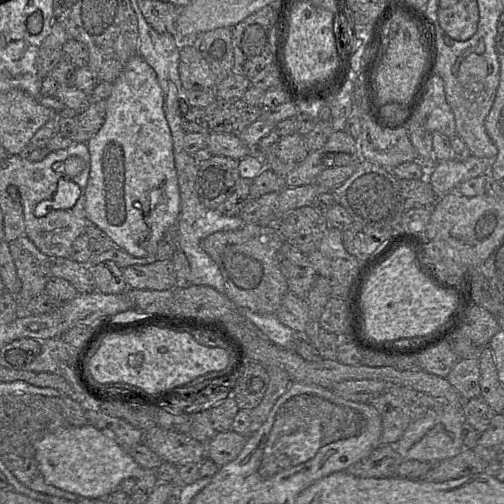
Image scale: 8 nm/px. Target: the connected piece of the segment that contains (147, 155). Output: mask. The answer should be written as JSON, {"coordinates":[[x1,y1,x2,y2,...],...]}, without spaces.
{"coordinates":[[138,54,133,55,124,69,113,82,111,95,106,100,105,120,100,130,87,142,90,154,90,174,85,194,85,213,88,223,92,223,102,230,113,242,134,257,153,256,160,246,160,242,167,233,174,231,181,209,180,189,174,161,173,140,170,127,164,113,163,92,157,80,155,71]]}

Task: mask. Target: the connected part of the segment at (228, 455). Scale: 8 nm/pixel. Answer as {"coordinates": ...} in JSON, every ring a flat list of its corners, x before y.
{"coordinates":[[233,430,216,433,206,443,206,457,212,459,219,467,224,466,239,455,246,443,246,438,246,435]]}

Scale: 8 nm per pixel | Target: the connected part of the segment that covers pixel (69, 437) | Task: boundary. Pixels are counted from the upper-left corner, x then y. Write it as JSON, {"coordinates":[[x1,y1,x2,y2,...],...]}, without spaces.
{"coordinates":[[87,423,83,426,58,429,47,434,36,448,38,468,46,483,61,490,89,499,105,499,128,478,138,479,145,475,142,468,111,435]]}

